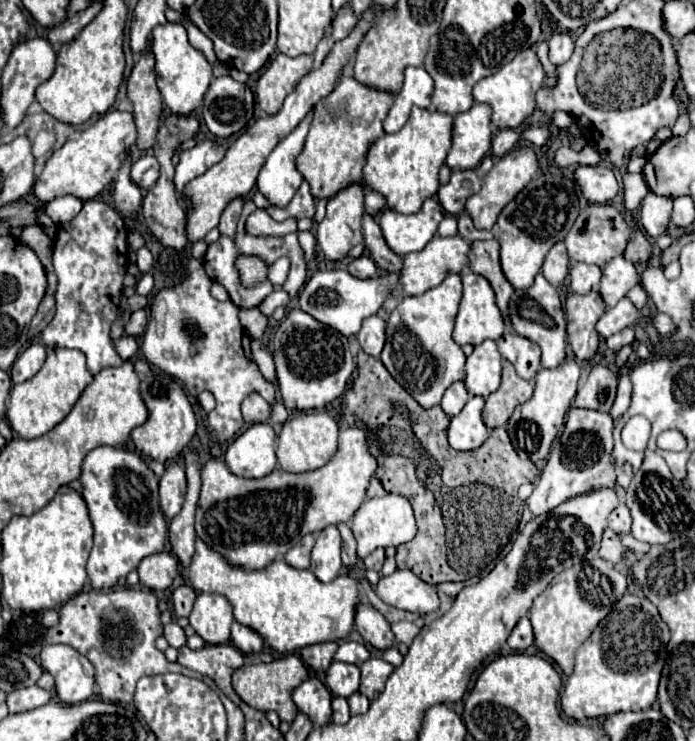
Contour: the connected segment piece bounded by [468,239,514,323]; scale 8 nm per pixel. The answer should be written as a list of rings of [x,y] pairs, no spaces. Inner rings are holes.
[[[496,239],[492,241],[472,241],[470,243],[470,253],[468,253],[468,267],[486,277],[490,281],[490,285],[496,291],[496,305],[504,311],[504,319],[508,323],[508,301],[514,293],[514,287],[508,283],[508,279],[504,279],[502,267],[500,267],[500,245],[496,243]]]

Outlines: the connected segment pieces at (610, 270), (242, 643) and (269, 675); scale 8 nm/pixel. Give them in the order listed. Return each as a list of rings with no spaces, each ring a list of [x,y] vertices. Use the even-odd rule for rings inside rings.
[[[618,255],[602,271],[600,295],[608,307],[614,307],[638,283],[640,283],[640,275],[636,271],[636,265],[624,259],[624,255]]]
[[[238,621],[232,623],[232,635],[234,635],[234,645],[242,651],[242,653],[260,653],[264,647],[264,641],[258,633],[254,633],[250,627],[240,625]]]
[[[284,655],[280,659],[274,659],[272,663],[256,663],[256,665],[244,665],[240,669],[234,671],[232,675],[232,687],[234,691],[254,709],[260,711],[276,711],[278,717],[286,723],[292,723],[298,709],[292,701],[292,691],[304,681],[308,679],[308,669],[302,663],[302,659],[298,655]]]

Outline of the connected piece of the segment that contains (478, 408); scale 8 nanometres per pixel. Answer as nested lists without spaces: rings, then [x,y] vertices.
[[[470,397],[464,409],[450,419],[448,441],[458,451],[478,449],[488,439],[488,429],[482,421],[482,397]]]

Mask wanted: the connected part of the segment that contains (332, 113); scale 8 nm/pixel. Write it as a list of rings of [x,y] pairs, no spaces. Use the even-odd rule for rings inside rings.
[[[348,73],[340,77],[340,83],[328,97],[316,103],[314,121],[306,145],[298,157],[298,169],[310,183],[312,195],[316,199],[332,197],[336,191],[364,181],[364,153],[368,153],[368,147],[372,147],[372,143],[384,135],[382,121],[392,103],[392,93],[358,83]]]

